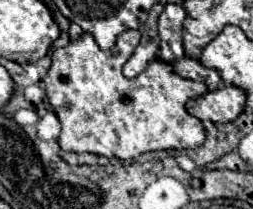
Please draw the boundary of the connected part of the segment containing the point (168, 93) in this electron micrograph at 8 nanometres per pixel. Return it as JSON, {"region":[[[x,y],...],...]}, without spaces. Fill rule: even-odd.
{"region":[[[128,29],[118,37],[116,45],[108,51],[98,49],[94,39],[90,35],[84,35],[78,41],[72,41],[70,45],[62,49],[54,49],[52,53],[52,67],[48,69],[44,77],[44,91],[48,95],[48,101],[58,115],[62,123],[62,133],[58,137],[62,151],[72,153],[96,153],[104,157],[118,157],[122,161],[136,159],[142,153],[156,151],[156,149],[198,149],[204,139],[206,131],[202,127],[202,121],[192,117],[186,111],[186,101],[204,95],[208,89],[202,81],[192,81],[180,77],[170,63],[152,61],[140,75],[134,79],[128,79],[122,75],[122,65],[126,63],[126,57],[134,51],[134,47],[140,41],[138,29]]]}

